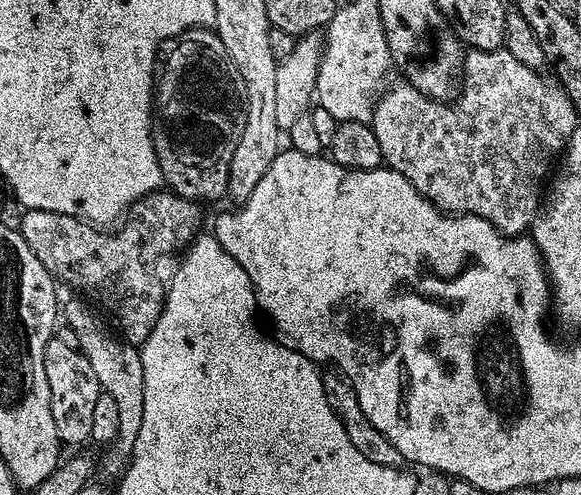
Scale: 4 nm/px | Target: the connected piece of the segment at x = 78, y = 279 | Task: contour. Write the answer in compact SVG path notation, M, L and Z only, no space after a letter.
M155 191L134 202L132 212L125 218L126 226L119 233L100 231L99 226L91 225L88 221L81 221L79 217L39 209L25 210L21 214L22 222L17 222L16 228L22 234L24 243L32 247L32 255L36 255L40 263L44 263L51 277L59 282L67 281L78 289L86 289L87 295L95 301L93 302L95 306L103 305L106 308L105 316L113 322L117 332L131 345L141 347L148 339L148 335L152 335L152 327L156 327L162 314L162 304L166 301L168 285L164 277L162 281L158 268L161 267L165 257L178 252L181 254L190 242L199 236L201 229L198 228L202 225L202 209L203 206L199 202L189 201L187 197L181 197L169 191Z

